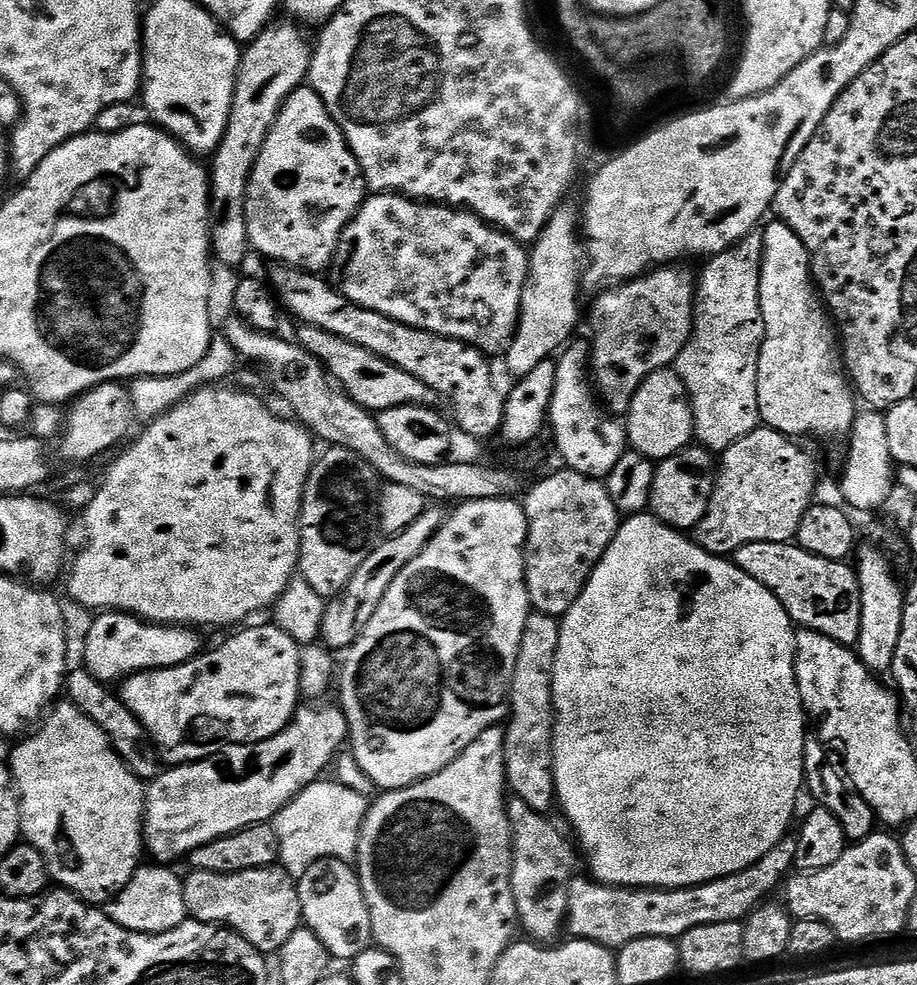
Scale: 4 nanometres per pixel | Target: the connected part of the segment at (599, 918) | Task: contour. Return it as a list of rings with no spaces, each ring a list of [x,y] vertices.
[[[789,834],[780,841],[778,846],[774,846],[774,850],[770,850],[770,854],[762,854],[762,858],[758,858],[758,862],[754,862],[746,870],[735,872],[722,880],[711,880],[708,884],[695,884],[689,888],[615,888],[612,884],[601,884],[595,878],[587,878],[588,880],[573,879],[568,885],[568,918],[566,921],[567,931],[572,931],[571,935],[577,940],[592,940],[595,944],[601,944],[604,948],[619,950],[627,946],[630,942],[634,942],[638,938],[666,938],[667,940],[679,941],[681,936],[686,934],[686,930],[694,930],[694,926],[714,926],[718,922],[734,922],[735,924],[747,920],[748,915],[759,908],[761,904],[769,899],[768,896],[772,891],[779,889],[781,885],[787,881],[788,877],[793,875],[796,868],[796,855],[798,854],[798,842],[795,835]]]

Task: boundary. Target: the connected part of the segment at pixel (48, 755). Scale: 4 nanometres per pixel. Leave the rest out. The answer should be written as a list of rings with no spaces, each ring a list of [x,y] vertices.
[[[71,702],[57,703],[55,707],[43,717],[42,723],[35,731],[36,730],[37,732],[34,733],[33,736],[25,735],[23,737],[25,740],[13,750],[12,760],[10,759],[14,787],[20,797],[20,830],[23,839],[27,841],[27,843],[34,845],[34,847],[44,855],[44,861],[48,864],[48,875],[55,883],[56,880],[60,883],[57,885],[59,885],[61,889],[75,892],[80,899],[87,900],[90,904],[97,906],[107,905],[112,897],[117,896],[117,894],[124,889],[126,882],[130,882],[130,878],[142,864],[140,852],[142,856],[146,848],[146,837],[144,835],[144,825],[146,823],[144,819],[145,785],[128,769],[126,762],[114,750],[110,738],[106,738],[104,731],[76,704]]]

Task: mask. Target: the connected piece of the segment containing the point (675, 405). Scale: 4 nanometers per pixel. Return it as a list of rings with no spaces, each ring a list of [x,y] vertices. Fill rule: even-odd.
[[[663,368],[646,377],[626,413],[626,431],[631,451],[641,452],[653,462],[670,458],[693,443],[692,403],[688,401],[688,391],[676,371]]]

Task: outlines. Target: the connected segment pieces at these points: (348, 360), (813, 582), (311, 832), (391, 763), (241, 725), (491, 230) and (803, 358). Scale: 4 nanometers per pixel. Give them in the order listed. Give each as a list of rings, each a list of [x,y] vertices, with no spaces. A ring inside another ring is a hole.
[[[301,323],[299,327],[298,343],[307,352],[314,354],[314,358],[320,360],[321,364],[328,369],[333,381],[343,388],[350,398],[354,398],[354,402],[358,402],[358,406],[367,408],[373,414],[379,414],[392,407],[406,406],[407,404],[432,406],[437,403],[436,391],[430,386],[426,386],[426,382],[414,378],[414,374],[406,374],[406,370],[386,362],[386,358],[382,358],[378,354],[370,354],[370,350],[366,350],[362,346],[354,346],[354,342],[346,342],[346,338],[338,338],[313,324]]]
[[[750,542],[736,551],[734,562],[780,599],[793,625],[821,632],[839,644],[852,646],[859,641],[862,626],[860,583],[847,563],[818,558],[818,554],[810,554],[795,542]]]
[[[321,778],[306,786],[276,815],[274,827],[280,847],[279,867],[294,878],[306,874],[322,858],[355,861],[369,797],[355,793],[335,779]]]
[[[465,500],[457,503],[453,512],[447,513],[444,525],[430,538],[430,542],[416,557],[390,582],[390,590],[378,602],[374,618],[366,622],[366,630],[347,649],[345,660],[338,672],[338,692],[340,688],[339,707],[344,710],[348,723],[347,743],[350,753],[357,759],[358,766],[366,772],[377,789],[393,792],[399,788],[408,788],[419,780],[433,776],[454,762],[478,734],[497,727],[507,717],[512,698],[512,679],[514,666],[518,662],[518,646],[522,642],[522,630],[526,630],[526,618],[530,611],[528,587],[524,577],[524,543],[528,540],[528,523],[523,503],[511,500]]]
[[[272,622],[260,624],[257,628],[247,628],[240,630],[245,632],[230,637],[221,648],[213,652],[205,651],[193,660],[173,668],[150,668],[133,672],[119,685],[120,699],[140,719],[165,765],[175,766],[188,764],[192,760],[204,760],[227,744],[257,744],[282,731],[292,721],[296,709],[301,707],[301,645],[296,644],[290,634]]]
[[[382,192],[372,194],[364,201],[364,205],[356,211],[356,216],[348,224],[347,230],[340,239],[340,248],[356,248],[352,252],[352,257],[348,260],[348,265],[344,268],[344,281],[339,281],[338,287],[341,292],[350,298],[358,306],[366,310],[374,310],[378,314],[386,314],[386,318],[394,318],[406,326],[414,326],[418,330],[426,330],[430,334],[438,334],[446,338],[454,338],[458,342],[468,344],[471,348],[478,348],[485,354],[493,354],[499,350],[507,349],[519,326],[520,307],[522,306],[522,290],[528,277],[528,257],[529,249],[525,245],[519,244],[513,236],[508,236],[501,232],[499,228],[487,224],[482,217],[475,212],[461,210],[456,206],[445,206],[435,202],[421,202],[412,199],[410,196],[402,196],[394,192]]]
[[[777,220],[769,222],[762,230],[763,264],[759,280],[760,309],[764,319],[764,341],[758,358],[760,419],[767,427],[793,438],[847,437],[856,421],[858,400],[844,367],[837,329],[812,278],[811,260],[805,244],[785,223]]]

